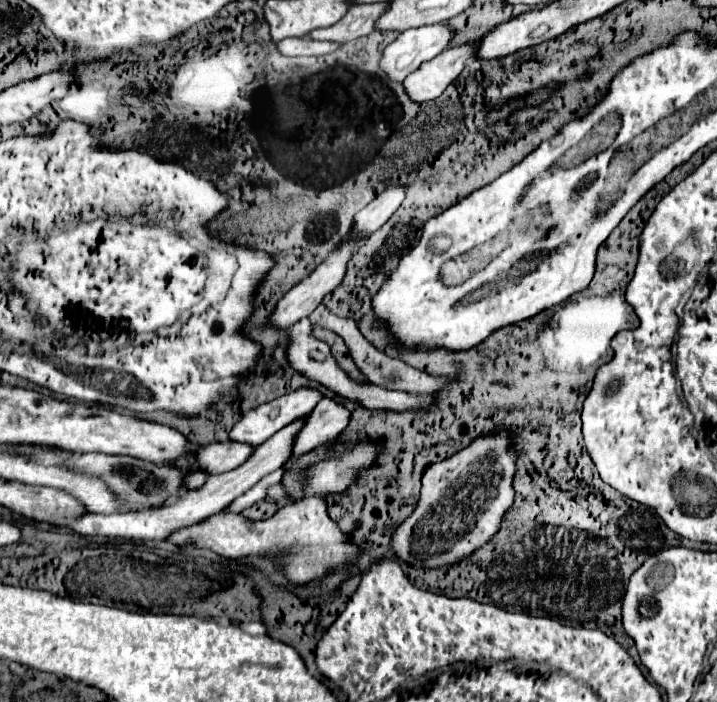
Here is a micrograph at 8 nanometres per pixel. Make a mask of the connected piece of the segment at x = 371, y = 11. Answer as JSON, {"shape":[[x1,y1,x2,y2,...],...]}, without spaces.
{"shape":[[374,2,374,4,354,4,346,16,330,28,318,28,310,32,314,40,334,40,348,42,362,36,368,36,376,28,376,20,390,8,390,2]]}

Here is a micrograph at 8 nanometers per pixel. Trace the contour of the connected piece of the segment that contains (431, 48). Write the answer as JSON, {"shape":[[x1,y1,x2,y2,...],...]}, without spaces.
{"shape":[[430,24,404,30,386,50,382,58,382,70,390,80,402,82,422,62,432,60,450,46,454,30,448,24]]}

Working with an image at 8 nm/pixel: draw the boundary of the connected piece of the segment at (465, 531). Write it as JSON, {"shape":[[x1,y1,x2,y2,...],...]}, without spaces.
{"shape":[[500,428,486,436,478,436,466,446,458,450,454,456,432,464,422,476,422,490,420,500,412,512,392,534,390,548,394,556,412,566,412,568,442,568,452,566,458,560,474,554,478,544,488,544,502,528,502,520,506,512,514,506,514,474,516,474,516,460,522,454,522,438,514,432,514,428]]}

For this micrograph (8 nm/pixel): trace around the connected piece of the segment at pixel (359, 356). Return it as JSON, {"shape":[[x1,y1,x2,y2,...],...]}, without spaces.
{"shape":[[320,304,308,318,310,318,312,324,322,326,322,328,326,328,326,330,332,330,332,332,336,332,338,336,344,338,344,342,348,344,350,354,352,354,356,366,362,370,362,374,364,374,372,384,382,386,382,388,386,388,386,390,404,390,404,392,410,392,410,394,430,394,430,392,440,390,440,388,444,386,444,380,442,380,442,378,432,378,432,376,428,376,428,374,424,374,424,372,414,370,412,366,404,364,402,360,394,360,394,358,388,358,386,354,382,354,378,348,374,348,374,346,360,334,360,330,356,328,356,322,354,322,354,320,340,318,340,316,332,314,330,310,326,310,322,304]]}

